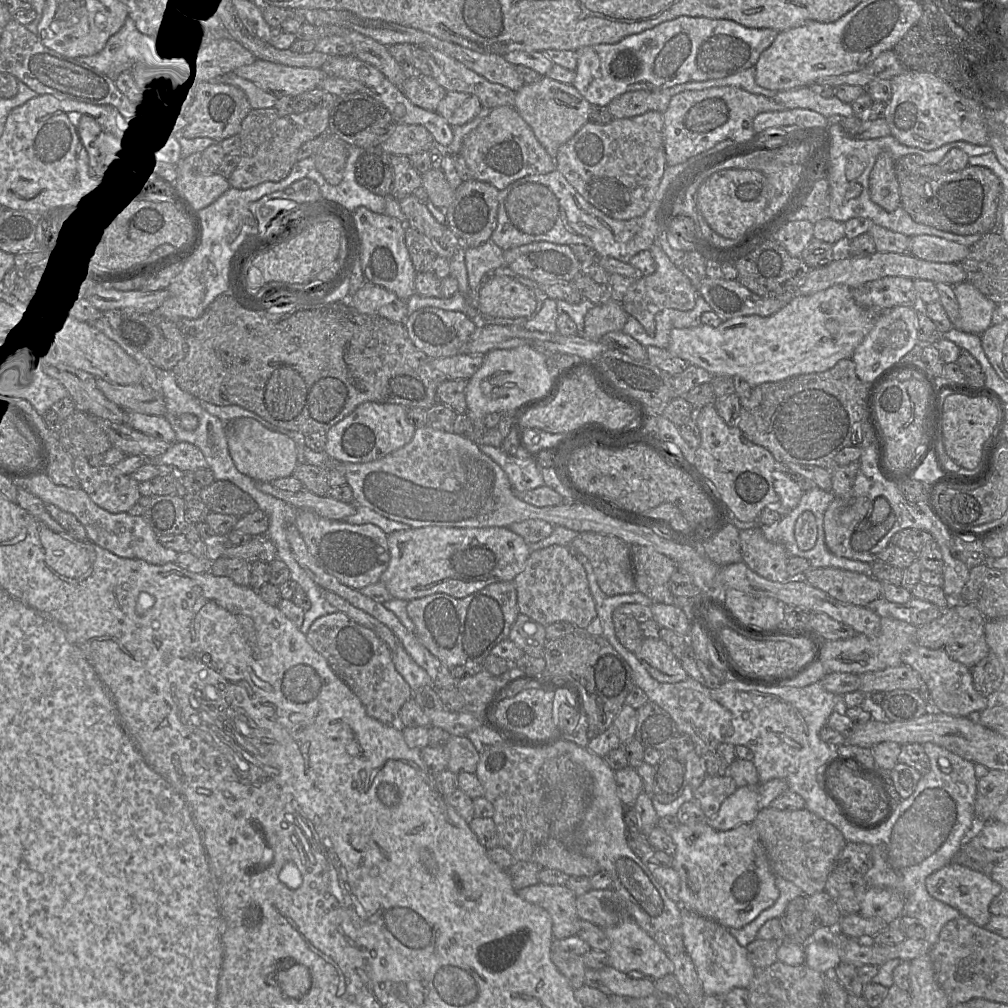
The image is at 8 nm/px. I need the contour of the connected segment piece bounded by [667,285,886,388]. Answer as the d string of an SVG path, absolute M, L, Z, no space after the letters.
M834 285L828 289L816 292L812 295L798 296L793 298L786 306L770 316L749 315L734 317L723 321L719 326L712 327L710 325L700 324L696 327L672 329L669 337L668 351L685 361L690 365L698 366L710 372L714 376L726 375L730 377L739 376L744 379L751 388L766 382L776 382L784 380L788 377L798 376L810 373L819 373L834 367L840 360L851 358L855 349L861 344L868 333L874 327L877 317L881 312L886 311L869 311L860 307L852 296L852 290L845 285Z

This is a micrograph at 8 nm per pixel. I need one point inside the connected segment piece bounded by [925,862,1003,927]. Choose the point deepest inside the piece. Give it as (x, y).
(970, 892)

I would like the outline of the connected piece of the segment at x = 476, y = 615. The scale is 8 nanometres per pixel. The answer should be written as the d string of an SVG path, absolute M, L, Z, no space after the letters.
M514 581L488 585L462 599L435 593L410 600L407 613L415 624L419 642L449 669L467 663L483 663L499 642L509 638L510 630L520 614Z

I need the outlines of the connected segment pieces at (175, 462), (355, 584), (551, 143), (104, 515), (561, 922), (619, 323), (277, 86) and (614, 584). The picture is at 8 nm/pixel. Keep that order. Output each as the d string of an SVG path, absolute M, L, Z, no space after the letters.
M175 442L157 458L147 460L172 466L177 474L208 468L208 464L200 449L187 442Z
M308 510L298 511L295 524L315 562L348 587L361 590L375 584L388 567L388 534L374 524L349 524L323 518Z
M543 76L539 81L524 84L516 91L514 108L534 131L536 138L543 145L549 155L555 159L559 147L572 138L577 131L589 121L591 104L572 85L559 82Z
M39 470L26 473L17 479L18 487L23 487L43 503L49 503L73 514L85 528L87 539L111 553L124 558L140 559L150 564L163 565L175 562L178 553L164 547L155 532L142 515L133 516L128 512L111 513L96 505L81 488L69 488L54 484L51 479Z
M539 882L517 893L525 901L542 907L550 914L554 939L576 935L580 920L576 910L577 895L568 887Z
M619 300L596 304L585 315L583 337L598 342L609 332L622 331L628 317Z
M262 59L233 72L275 97L299 96L316 88L327 77L321 68L288 66Z
M580 532L568 546L572 553L586 556L602 592L609 597L637 591L631 560L631 547L615 536Z

